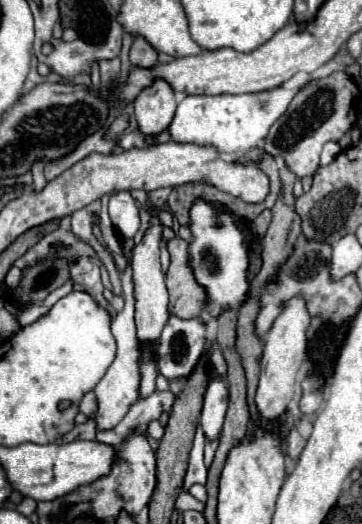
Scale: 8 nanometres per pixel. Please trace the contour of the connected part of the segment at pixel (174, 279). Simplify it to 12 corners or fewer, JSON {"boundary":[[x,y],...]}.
{"boundary":[[189,242],[167,244],[171,266],[169,312],[197,318],[207,310],[207,290],[189,266]]}

